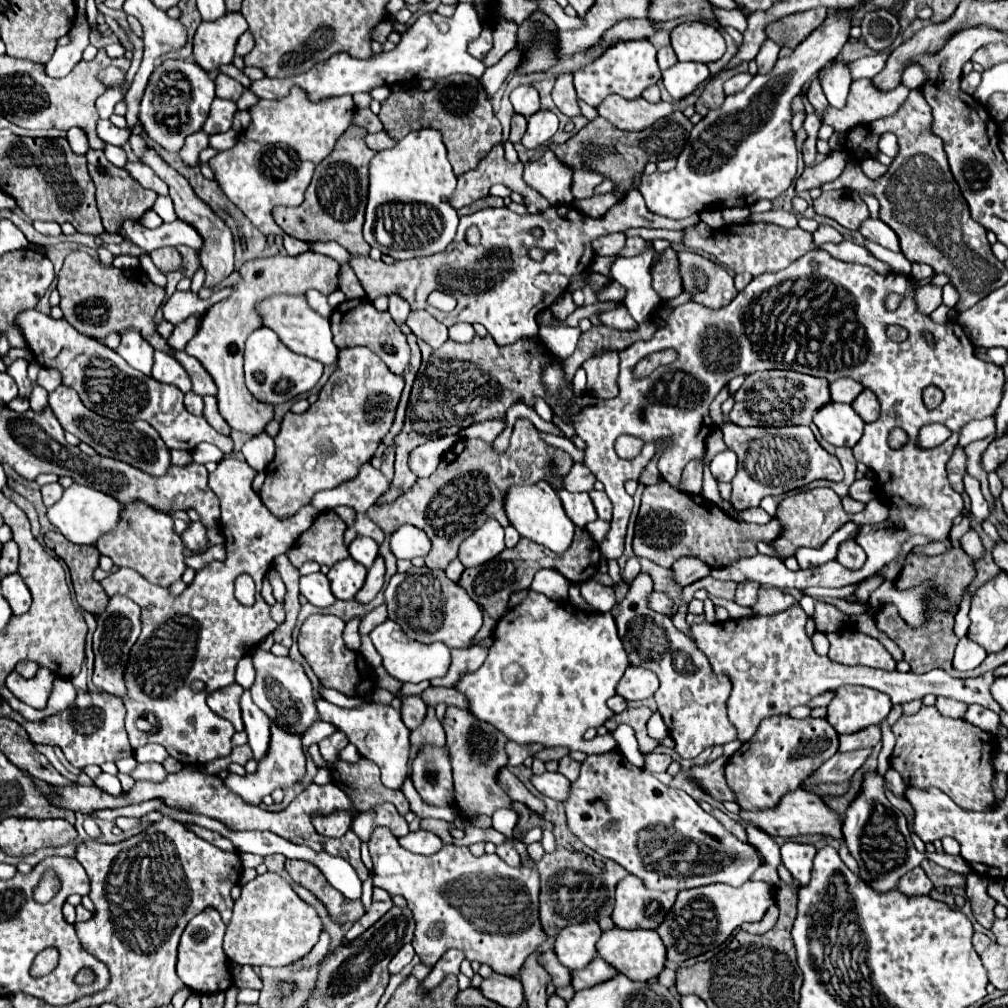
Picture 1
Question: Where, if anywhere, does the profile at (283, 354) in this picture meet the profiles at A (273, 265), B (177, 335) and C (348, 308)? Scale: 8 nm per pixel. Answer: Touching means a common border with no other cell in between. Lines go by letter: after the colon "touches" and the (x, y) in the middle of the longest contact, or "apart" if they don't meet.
A: touches (244, 374)
B: apart
C: apart

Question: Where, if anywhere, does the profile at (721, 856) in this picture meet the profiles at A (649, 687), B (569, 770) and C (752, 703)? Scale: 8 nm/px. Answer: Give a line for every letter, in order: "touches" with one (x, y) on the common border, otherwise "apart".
A: apart
B: touches (578, 774)
C: apart

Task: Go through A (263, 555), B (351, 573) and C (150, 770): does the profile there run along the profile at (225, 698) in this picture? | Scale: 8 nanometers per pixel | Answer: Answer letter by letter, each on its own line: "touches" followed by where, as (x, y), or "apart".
A: touches (215, 712)
B: apart
C: apart

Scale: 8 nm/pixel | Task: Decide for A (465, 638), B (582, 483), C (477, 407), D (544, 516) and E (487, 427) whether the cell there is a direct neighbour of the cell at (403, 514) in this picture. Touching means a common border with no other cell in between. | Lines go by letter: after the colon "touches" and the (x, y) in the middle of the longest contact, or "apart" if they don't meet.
A: touches (434, 569)
B: touches (567, 474)
C: touches (399, 495)
D: touches (523, 484)
E: touches (476, 438)

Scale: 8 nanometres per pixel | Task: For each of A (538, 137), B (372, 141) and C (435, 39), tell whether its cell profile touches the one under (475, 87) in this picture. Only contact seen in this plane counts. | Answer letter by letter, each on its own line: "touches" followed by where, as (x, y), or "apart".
A: apart
B: touches (389, 135)
C: touches (458, 72)

